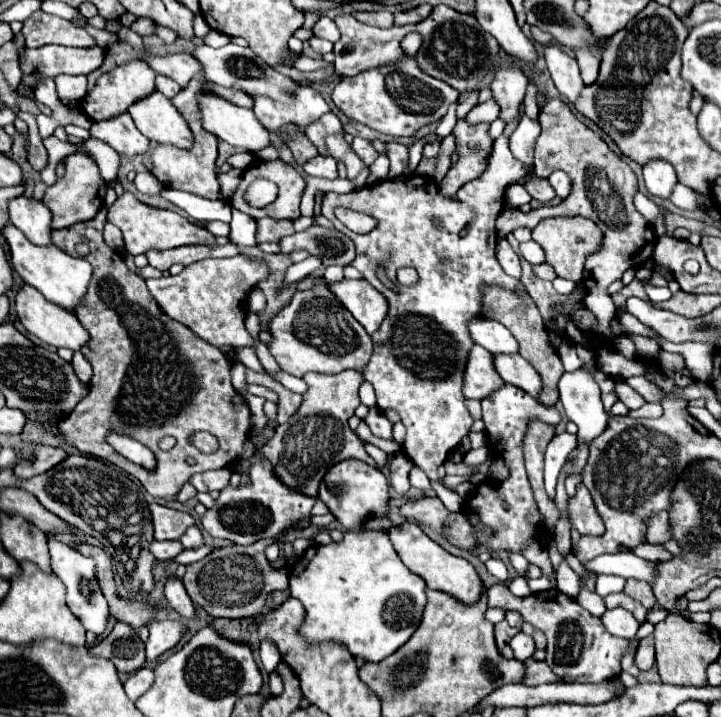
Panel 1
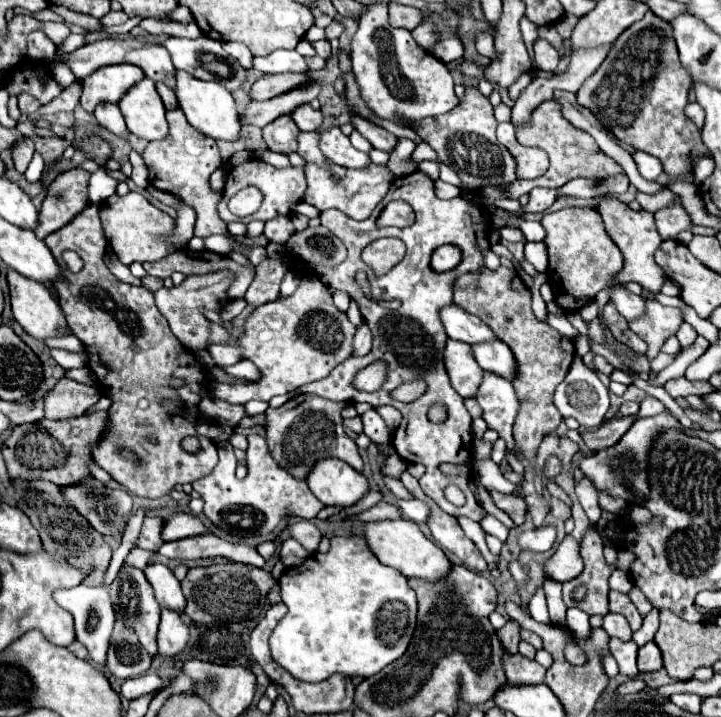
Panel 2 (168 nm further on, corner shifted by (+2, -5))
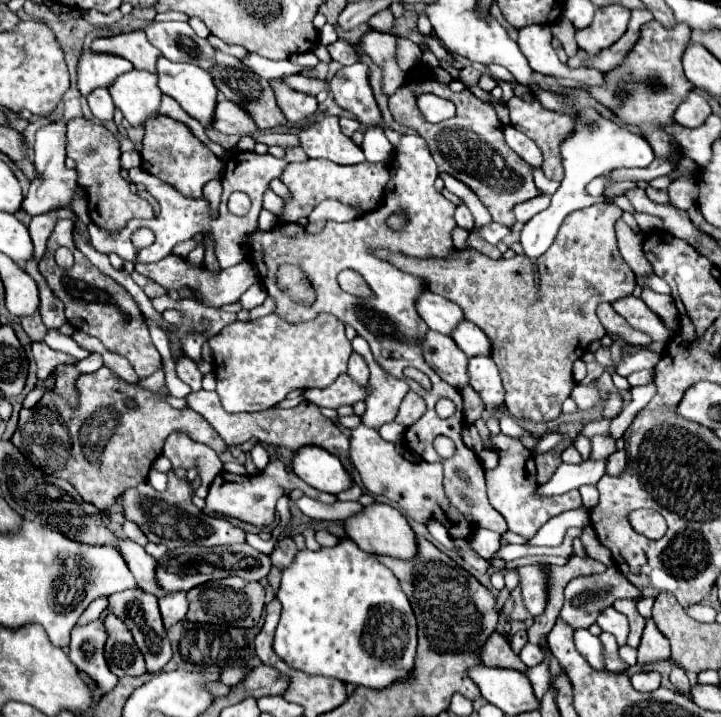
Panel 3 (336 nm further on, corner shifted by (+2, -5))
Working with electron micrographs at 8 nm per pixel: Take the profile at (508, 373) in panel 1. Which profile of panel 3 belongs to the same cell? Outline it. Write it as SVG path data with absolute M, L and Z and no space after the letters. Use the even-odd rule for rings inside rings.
M462 320L450 334L450 338L456 342L456 346L466 354L466 356L490 356L490 340L488 336L484 336L484 332L468 322L468 320Z

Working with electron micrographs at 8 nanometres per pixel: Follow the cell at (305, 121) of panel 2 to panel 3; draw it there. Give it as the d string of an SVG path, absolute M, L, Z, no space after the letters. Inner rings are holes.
M270 80L270 84L276 94L278 108L282 110L288 122L300 122L302 118L308 118L316 112L318 102L314 96L290 88L288 84L284 84L284 80Z

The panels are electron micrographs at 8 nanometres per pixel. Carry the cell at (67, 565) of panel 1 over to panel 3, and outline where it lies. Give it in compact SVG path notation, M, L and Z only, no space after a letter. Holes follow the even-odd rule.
M96 620L84 628L76 626L72 630L72 642L68 652L68 658L78 668L78 672L86 672L94 680L102 696L106 696L118 684L118 678L112 676L104 660L104 640L106 632L102 620Z

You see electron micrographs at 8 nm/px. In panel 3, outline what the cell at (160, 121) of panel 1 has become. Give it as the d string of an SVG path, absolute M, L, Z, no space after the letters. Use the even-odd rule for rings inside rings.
M134 68L124 76L118 76L108 90L114 104L122 110L124 118L132 126L144 126L150 118L156 118L162 98L156 84L156 74Z

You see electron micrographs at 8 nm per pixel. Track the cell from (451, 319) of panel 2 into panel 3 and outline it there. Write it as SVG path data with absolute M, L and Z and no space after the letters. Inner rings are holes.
M424 290L422 296L416 300L416 312L428 324L430 330L436 330L442 334L450 334L452 328L456 328L456 324L464 318L464 314L456 304L428 290Z

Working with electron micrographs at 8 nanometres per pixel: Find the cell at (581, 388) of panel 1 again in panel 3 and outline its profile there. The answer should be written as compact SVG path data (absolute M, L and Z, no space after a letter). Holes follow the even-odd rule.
M592 382L590 386L576 384L574 390L572 390L572 394L570 394L570 398L574 398L576 404L578 404L578 408L582 408L582 410L588 410L588 408L592 408L594 404L602 402L602 396L600 396L600 392L596 390L594 382Z

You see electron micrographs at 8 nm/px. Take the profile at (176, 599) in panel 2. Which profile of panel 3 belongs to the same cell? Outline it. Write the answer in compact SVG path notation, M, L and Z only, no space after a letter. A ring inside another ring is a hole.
M120 538L114 548L124 556L126 566L130 568L134 580L138 582L138 586L144 592L150 592L150 594L154 594L158 598L164 596L164 592L160 592L156 588L156 582L152 580L152 572L156 572L156 560L150 554L146 554L146 550L140 544L136 544L136 542L128 540L128 538Z

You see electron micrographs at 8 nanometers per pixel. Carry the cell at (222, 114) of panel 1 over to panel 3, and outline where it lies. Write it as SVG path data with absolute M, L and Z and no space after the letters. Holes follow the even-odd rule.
M164 56L156 62L158 88L172 96L192 118L200 120L204 128L212 128L216 108L216 86L212 76L190 62L172 62Z

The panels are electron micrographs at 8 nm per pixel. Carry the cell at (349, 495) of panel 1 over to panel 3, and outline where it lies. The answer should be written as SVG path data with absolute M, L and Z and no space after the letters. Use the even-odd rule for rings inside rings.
M302 446L298 452L294 452L292 472L320 492L340 494L350 486L348 474L344 472L340 460L320 446Z

